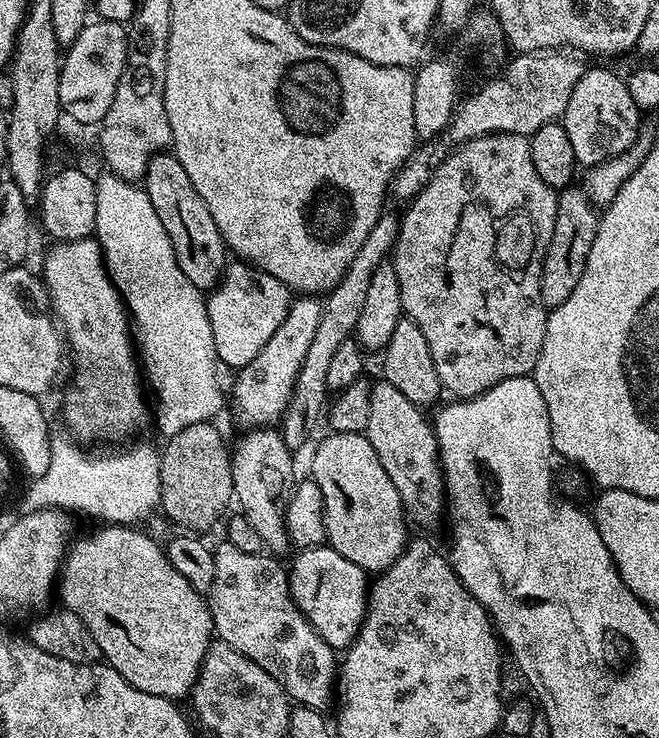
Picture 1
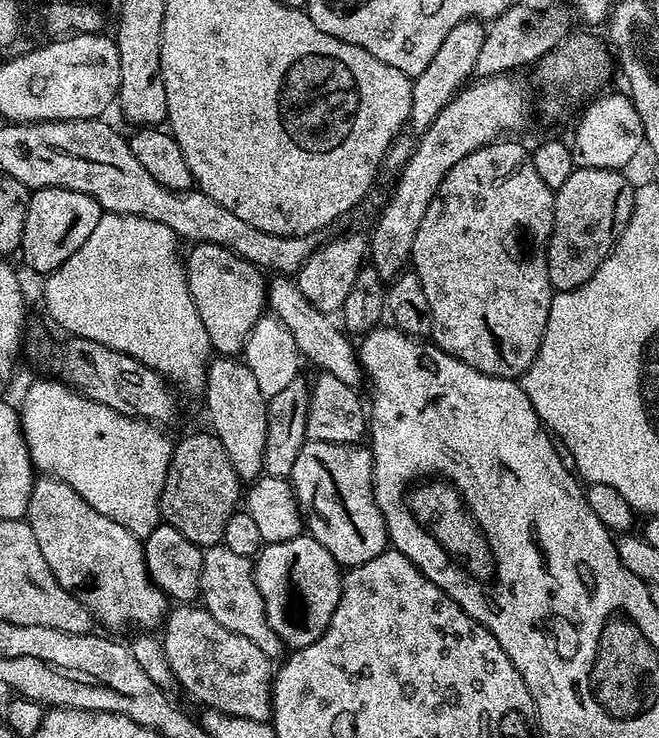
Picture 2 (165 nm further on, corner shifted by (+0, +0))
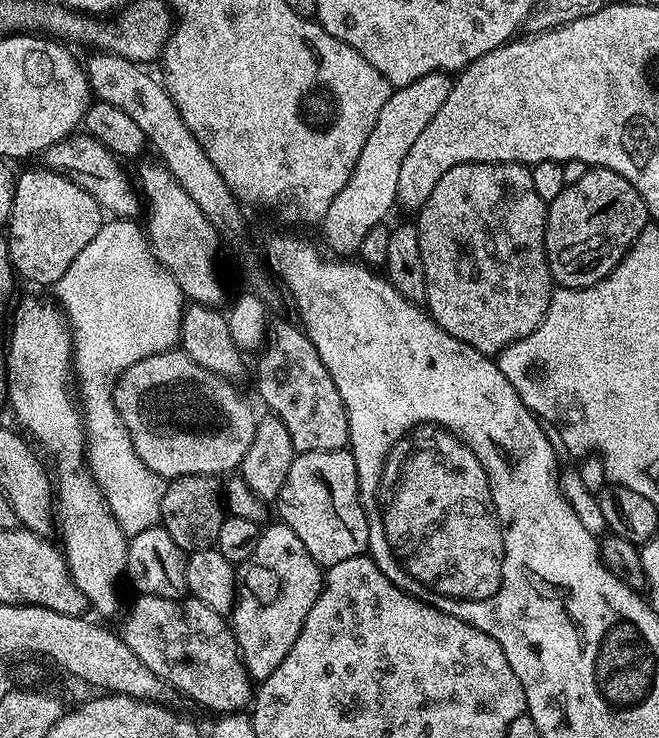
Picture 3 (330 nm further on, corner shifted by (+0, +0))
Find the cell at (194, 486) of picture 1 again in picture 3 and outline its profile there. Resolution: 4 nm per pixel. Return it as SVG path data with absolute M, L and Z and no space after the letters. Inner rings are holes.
M183 476L177 480L167 481L166 494L162 497L160 524L186 554L213 547L225 515L222 484L217 477Z

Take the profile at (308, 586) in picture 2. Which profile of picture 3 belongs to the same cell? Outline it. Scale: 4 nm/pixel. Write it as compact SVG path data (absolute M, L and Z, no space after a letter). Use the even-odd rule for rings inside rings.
M283 522L275 523L261 531L254 554L236 568L236 604L230 613L236 648L245 671L256 682L274 674L278 662L290 654L290 646L294 646L294 638L298 638L324 584L321 565L310 558L298 534Z

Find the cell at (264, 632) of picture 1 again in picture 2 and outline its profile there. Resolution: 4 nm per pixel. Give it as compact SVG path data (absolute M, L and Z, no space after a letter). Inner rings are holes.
M223 542L214 545L213 548L205 548L199 599L214 618L214 622L222 622L226 630L234 630L234 634L250 638L250 642L254 642L254 646L258 646L258 650L265 652L269 658L276 658L279 654L282 641L268 624L268 615L264 609L262 594L256 585L252 560L226 550Z

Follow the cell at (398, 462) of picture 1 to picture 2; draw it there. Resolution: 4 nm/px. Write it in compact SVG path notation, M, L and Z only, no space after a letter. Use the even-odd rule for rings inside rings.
M273 275L267 281L266 287L268 289L267 307L271 315L284 324L286 330L293 335L301 357L307 363L309 360L310 363L317 364L317 369L334 374L334 378L346 382L346 386L359 389L360 383L365 383L366 377L360 366L357 345L348 341L349 333L329 313L322 312L318 310L318 306L311 304L291 275Z

